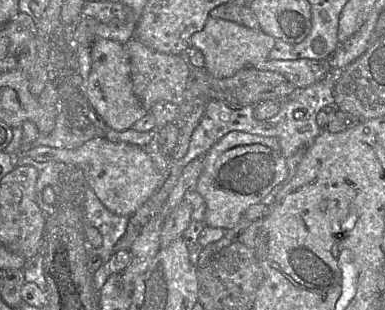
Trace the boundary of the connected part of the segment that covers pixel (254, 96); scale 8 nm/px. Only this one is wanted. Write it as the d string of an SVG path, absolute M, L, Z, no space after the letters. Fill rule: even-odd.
M190 63L189 69L193 71L193 74L189 74L183 101L178 106L178 116L174 122L178 129L178 141L170 156L173 161L179 161L187 154L193 131L199 124L210 101L223 102L227 107L234 110L241 109L264 101L261 94L270 91L281 83L287 82L286 78L280 73L259 70L254 67L243 68L235 75L227 78L216 78L205 67L197 68Z

